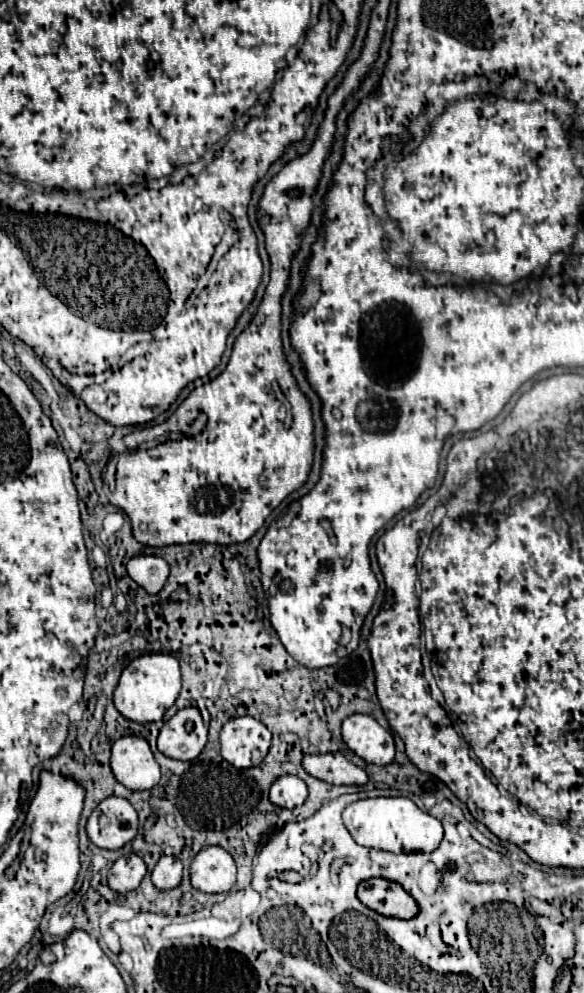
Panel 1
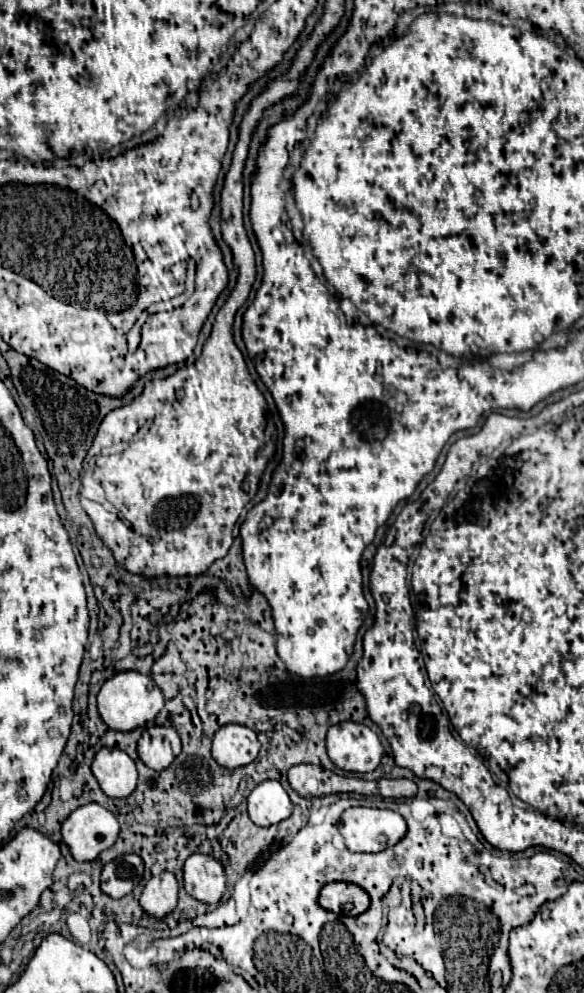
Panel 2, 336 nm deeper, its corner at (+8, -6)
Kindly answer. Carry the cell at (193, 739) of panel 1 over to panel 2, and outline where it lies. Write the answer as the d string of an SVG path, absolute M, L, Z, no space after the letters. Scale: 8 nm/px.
M151 726L141 734L137 754L147 768L165 770L181 754L181 738L171 726Z

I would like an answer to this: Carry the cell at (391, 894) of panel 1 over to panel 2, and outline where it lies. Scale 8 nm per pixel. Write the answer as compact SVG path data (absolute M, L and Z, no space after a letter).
M331 882L321 890L319 904L331 912L337 914L349 914L349 916L359 916L371 906L369 894L357 886L357 884L347 884L347 882Z

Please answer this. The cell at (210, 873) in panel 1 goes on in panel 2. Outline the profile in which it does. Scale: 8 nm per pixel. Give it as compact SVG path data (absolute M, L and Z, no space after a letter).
M191 854L185 862L185 890L199 902L217 904L225 894L225 870L209 854Z

